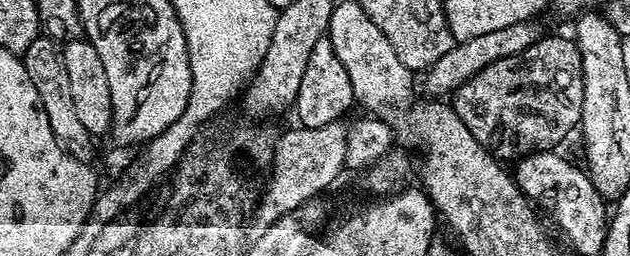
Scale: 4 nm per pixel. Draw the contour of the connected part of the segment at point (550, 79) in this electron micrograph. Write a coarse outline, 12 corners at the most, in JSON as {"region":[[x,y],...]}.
{"region":[[546,36],[452,96],[495,159],[581,125],[577,43]]}

